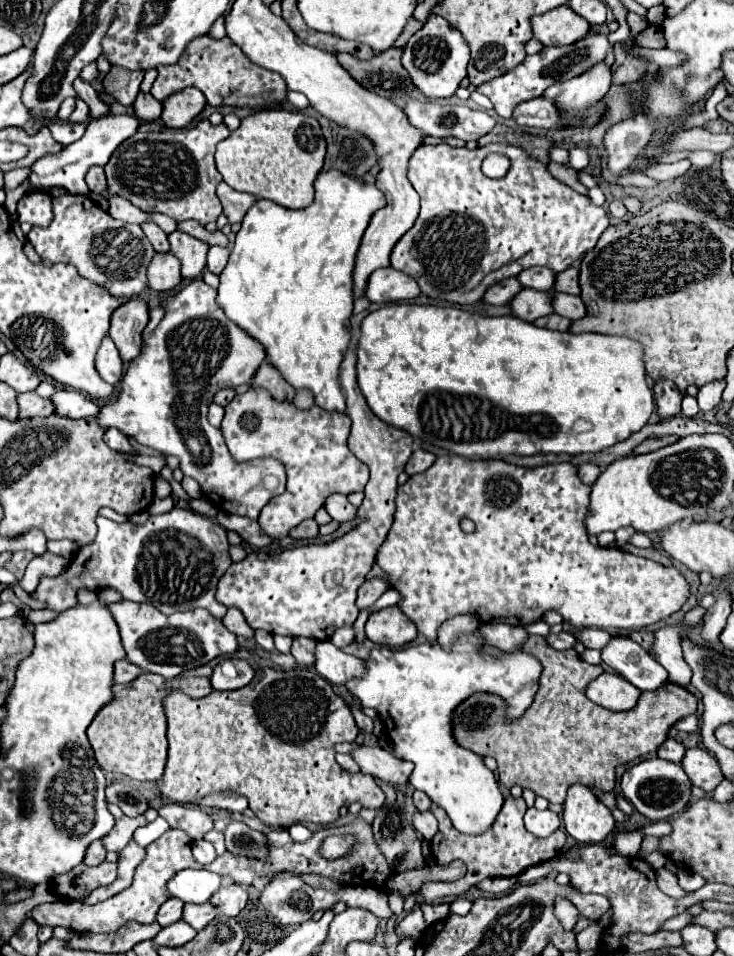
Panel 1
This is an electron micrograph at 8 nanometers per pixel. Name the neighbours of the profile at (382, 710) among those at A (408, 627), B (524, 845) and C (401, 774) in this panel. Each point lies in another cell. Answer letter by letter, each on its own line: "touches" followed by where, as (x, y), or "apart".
A: touches (390, 647)
B: touches (463, 832)
C: touches (407, 761)

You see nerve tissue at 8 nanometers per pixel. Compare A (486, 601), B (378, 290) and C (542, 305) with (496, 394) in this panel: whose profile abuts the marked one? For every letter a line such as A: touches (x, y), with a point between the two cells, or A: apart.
A: touches (471, 458)
B: touches (397, 301)
C: touches (522, 319)

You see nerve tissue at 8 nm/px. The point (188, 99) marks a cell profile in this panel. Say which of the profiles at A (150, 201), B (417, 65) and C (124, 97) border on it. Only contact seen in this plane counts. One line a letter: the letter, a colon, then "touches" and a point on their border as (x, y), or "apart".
A: touches (178, 128)
B: apart
C: apart

